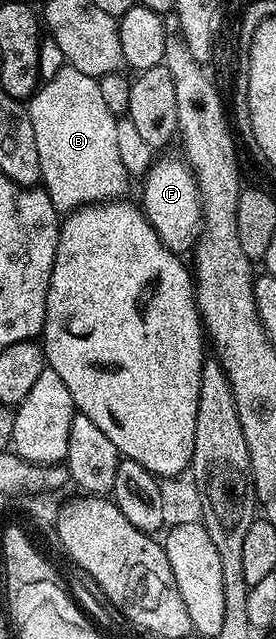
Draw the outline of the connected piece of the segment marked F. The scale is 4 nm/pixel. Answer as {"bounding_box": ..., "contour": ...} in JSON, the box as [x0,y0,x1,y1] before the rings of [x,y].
{"bounding_box":[140,156,202,255],"contour":[[[159,156],[144,176],[142,201],[140,208],[152,223],[156,235],[173,253],[186,255],[198,243],[198,234],[202,232],[202,200],[198,194],[198,184],[194,172],[181,156]]]}

